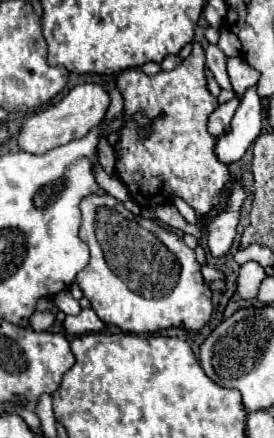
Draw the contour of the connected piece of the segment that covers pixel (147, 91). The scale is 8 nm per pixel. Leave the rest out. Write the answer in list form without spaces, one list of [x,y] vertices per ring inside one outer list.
[[[193,44],[193,52],[171,72],[145,76],[139,68],[133,68],[121,72],[117,78],[117,90],[121,90],[125,100],[125,114],[137,114],[137,110],[161,114],[153,122],[153,134],[145,142],[129,126],[129,130],[121,130],[121,142],[115,146],[115,174],[139,206],[159,206],[173,198],[183,198],[203,218],[217,208],[221,192],[231,180],[229,166],[217,162],[217,154],[213,154],[217,138],[207,132],[207,118],[219,106],[219,100],[209,94],[203,72],[203,48]]]

